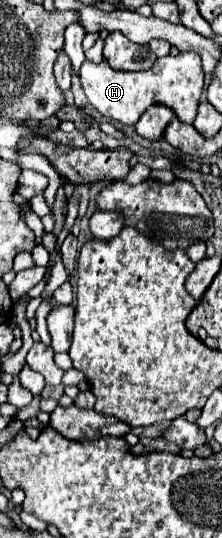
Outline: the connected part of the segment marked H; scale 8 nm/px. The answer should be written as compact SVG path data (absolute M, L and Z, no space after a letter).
M181 52L177 56L169 54L157 58L153 67L145 72L119 72L113 70L105 60L101 64L85 60L79 78L93 108L97 108L107 118L129 126L137 124L143 112L153 104L169 106L175 112L177 120L181 120L183 124L193 124L203 92L201 58L195 52Z

